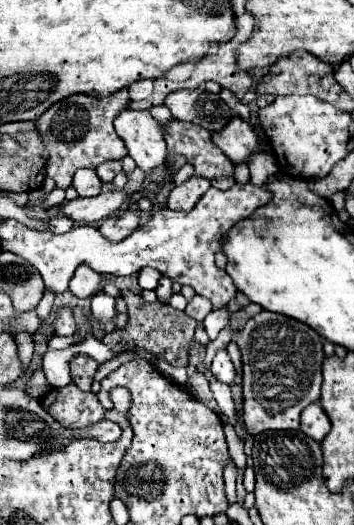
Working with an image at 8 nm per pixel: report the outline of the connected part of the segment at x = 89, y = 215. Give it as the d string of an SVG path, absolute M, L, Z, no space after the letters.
M111 190L111 192L101 192L97 196L91 196L91 198L75 198L71 202L65 200L61 204L61 214L73 218L77 224L99 222L115 214L131 194L133 192L129 190Z

